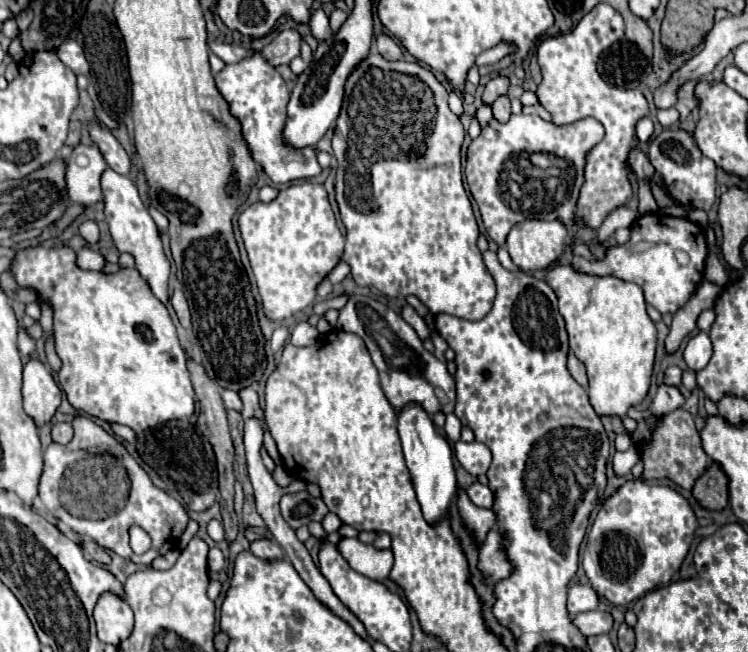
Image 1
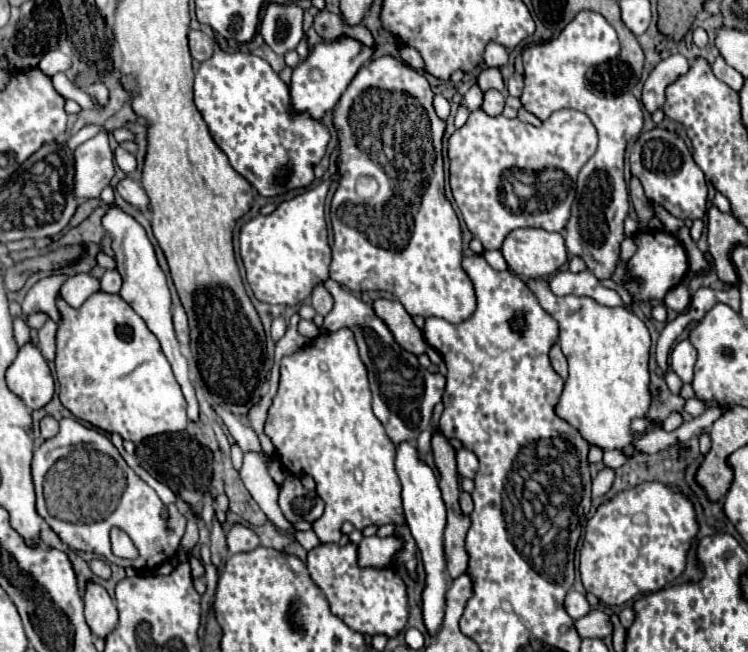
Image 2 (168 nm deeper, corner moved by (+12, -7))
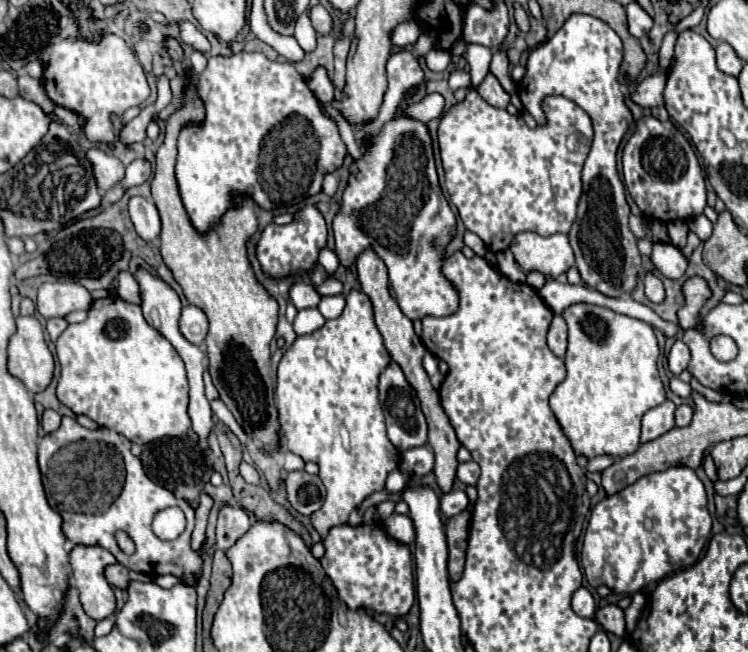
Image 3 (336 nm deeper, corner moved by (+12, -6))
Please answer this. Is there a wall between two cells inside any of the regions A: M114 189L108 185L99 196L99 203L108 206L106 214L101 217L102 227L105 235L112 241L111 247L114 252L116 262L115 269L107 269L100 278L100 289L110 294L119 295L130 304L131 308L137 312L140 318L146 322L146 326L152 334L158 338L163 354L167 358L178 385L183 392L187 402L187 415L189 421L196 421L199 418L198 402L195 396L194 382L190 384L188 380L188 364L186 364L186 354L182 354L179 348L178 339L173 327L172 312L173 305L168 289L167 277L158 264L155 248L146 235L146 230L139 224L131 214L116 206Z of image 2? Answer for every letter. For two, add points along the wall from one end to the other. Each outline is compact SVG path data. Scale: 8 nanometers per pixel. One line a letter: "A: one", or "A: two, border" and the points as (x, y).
A: two, border (114, 269), (121, 277), (119, 293)

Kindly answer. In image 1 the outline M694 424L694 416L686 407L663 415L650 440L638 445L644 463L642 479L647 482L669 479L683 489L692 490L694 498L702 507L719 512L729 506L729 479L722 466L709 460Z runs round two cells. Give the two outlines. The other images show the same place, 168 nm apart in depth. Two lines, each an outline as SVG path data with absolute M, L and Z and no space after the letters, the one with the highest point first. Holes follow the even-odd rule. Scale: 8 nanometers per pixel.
M683 407L663 415L657 427L652 432L649 441L639 443L639 452L641 461L644 463L642 479L647 482L658 481L660 479L669 479L683 489L693 489L696 479L704 473L710 460L704 448L700 434L696 431L694 416L690 409Z
M710 461L704 473L696 479L692 494L707 510L725 510L729 506L729 479L722 466Z

